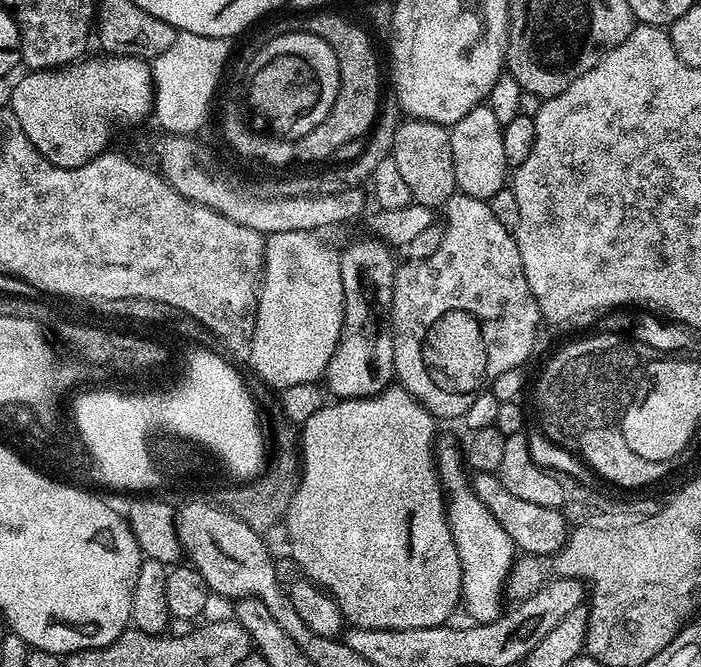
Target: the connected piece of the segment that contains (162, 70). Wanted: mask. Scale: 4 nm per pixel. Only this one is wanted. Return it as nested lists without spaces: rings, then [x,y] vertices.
[[[180,32],[174,46],[158,59],[151,61],[154,89],[154,120],[168,134],[196,134],[208,116],[208,107],[216,96],[220,71],[228,60],[228,40],[202,34]]]

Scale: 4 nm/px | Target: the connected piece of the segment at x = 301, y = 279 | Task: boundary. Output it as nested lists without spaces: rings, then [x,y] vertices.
[[[283,232],[267,237],[264,246],[264,270],[256,298],[256,325],[250,365],[276,390],[298,383],[317,383],[323,377],[330,358],[336,353],[344,317],[342,274],[337,253],[332,253],[320,239],[319,235],[311,232]]]

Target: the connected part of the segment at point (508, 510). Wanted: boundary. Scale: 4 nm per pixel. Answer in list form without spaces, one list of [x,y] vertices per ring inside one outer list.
[[[490,472],[475,473],[471,481],[474,494],[478,494],[486,510],[490,510],[494,518],[498,518],[499,524],[521,553],[537,558],[551,558],[557,552],[563,551],[570,535],[570,525],[561,509],[538,506],[534,502],[526,502],[523,498],[514,498],[514,494],[510,494],[510,490],[502,486],[499,475]]]

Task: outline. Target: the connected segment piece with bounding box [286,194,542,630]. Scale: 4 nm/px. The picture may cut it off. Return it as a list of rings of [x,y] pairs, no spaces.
[[[455,194],[443,206],[442,213],[444,213],[442,217],[444,237],[442,243],[438,245],[438,251],[430,254],[430,258],[425,260],[401,263],[397,267],[392,287],[390,323],[396,367],[395,379],[398,384],[400,380],[401,386],[405,389],[389,386],[377,396],[325,403],[323,408],[318,409],[302,424],[298,432],[298,451],[302,467],[286,517],[288,540],[292,543],[292,556],[307,579],[313,584],[320,585],[325,592],[336,599],[345,621],[354,628],[414,630],[433,628],[439,624],[447,625],[451,621],[448,619],[451,618],[452,611],[455,610],[456,604],[458,608],[462,600],[462,562],[459,560],[458,550],[455,549],[454,538],[451,537],[448,509],[444,503],[444,487],[440,485],[440,475],[436,469],[438,435],[436,436],[436,420],[432,416],[441,416],[444,420],[452,420],[455,416],[456,419],[464,417],[466,410],[470,410],[474,398],[489,391],[498,374],[504,373],[505,370],[524,368],[536,348],[536,331],[539,330],[540,324],[542,325],[540,307],[530,290],[530,282],[526,282],[526,270],[522,270],[522,258],[518,254],[516,237],[509,228],[502,226],[502,222],[498,222],[498,218],[494,218],[494,210],[490,210],[487,200]]]

